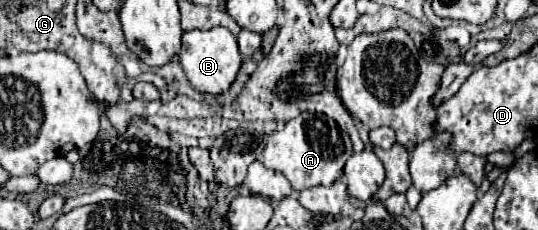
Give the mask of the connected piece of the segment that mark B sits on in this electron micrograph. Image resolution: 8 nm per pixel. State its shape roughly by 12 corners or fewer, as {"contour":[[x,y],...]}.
{"contour":[[223,28],[187,30],[181,66],[191,86],[219,94],[241,54]]}

